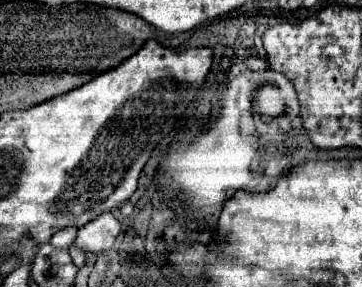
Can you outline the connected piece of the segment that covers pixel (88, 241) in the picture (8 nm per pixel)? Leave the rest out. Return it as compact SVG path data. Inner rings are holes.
M113 213L99 215L99 219L93 219L79 229L75 245L81 247L83 251L101 253L109 249L121 233L123 233L123 225Z

